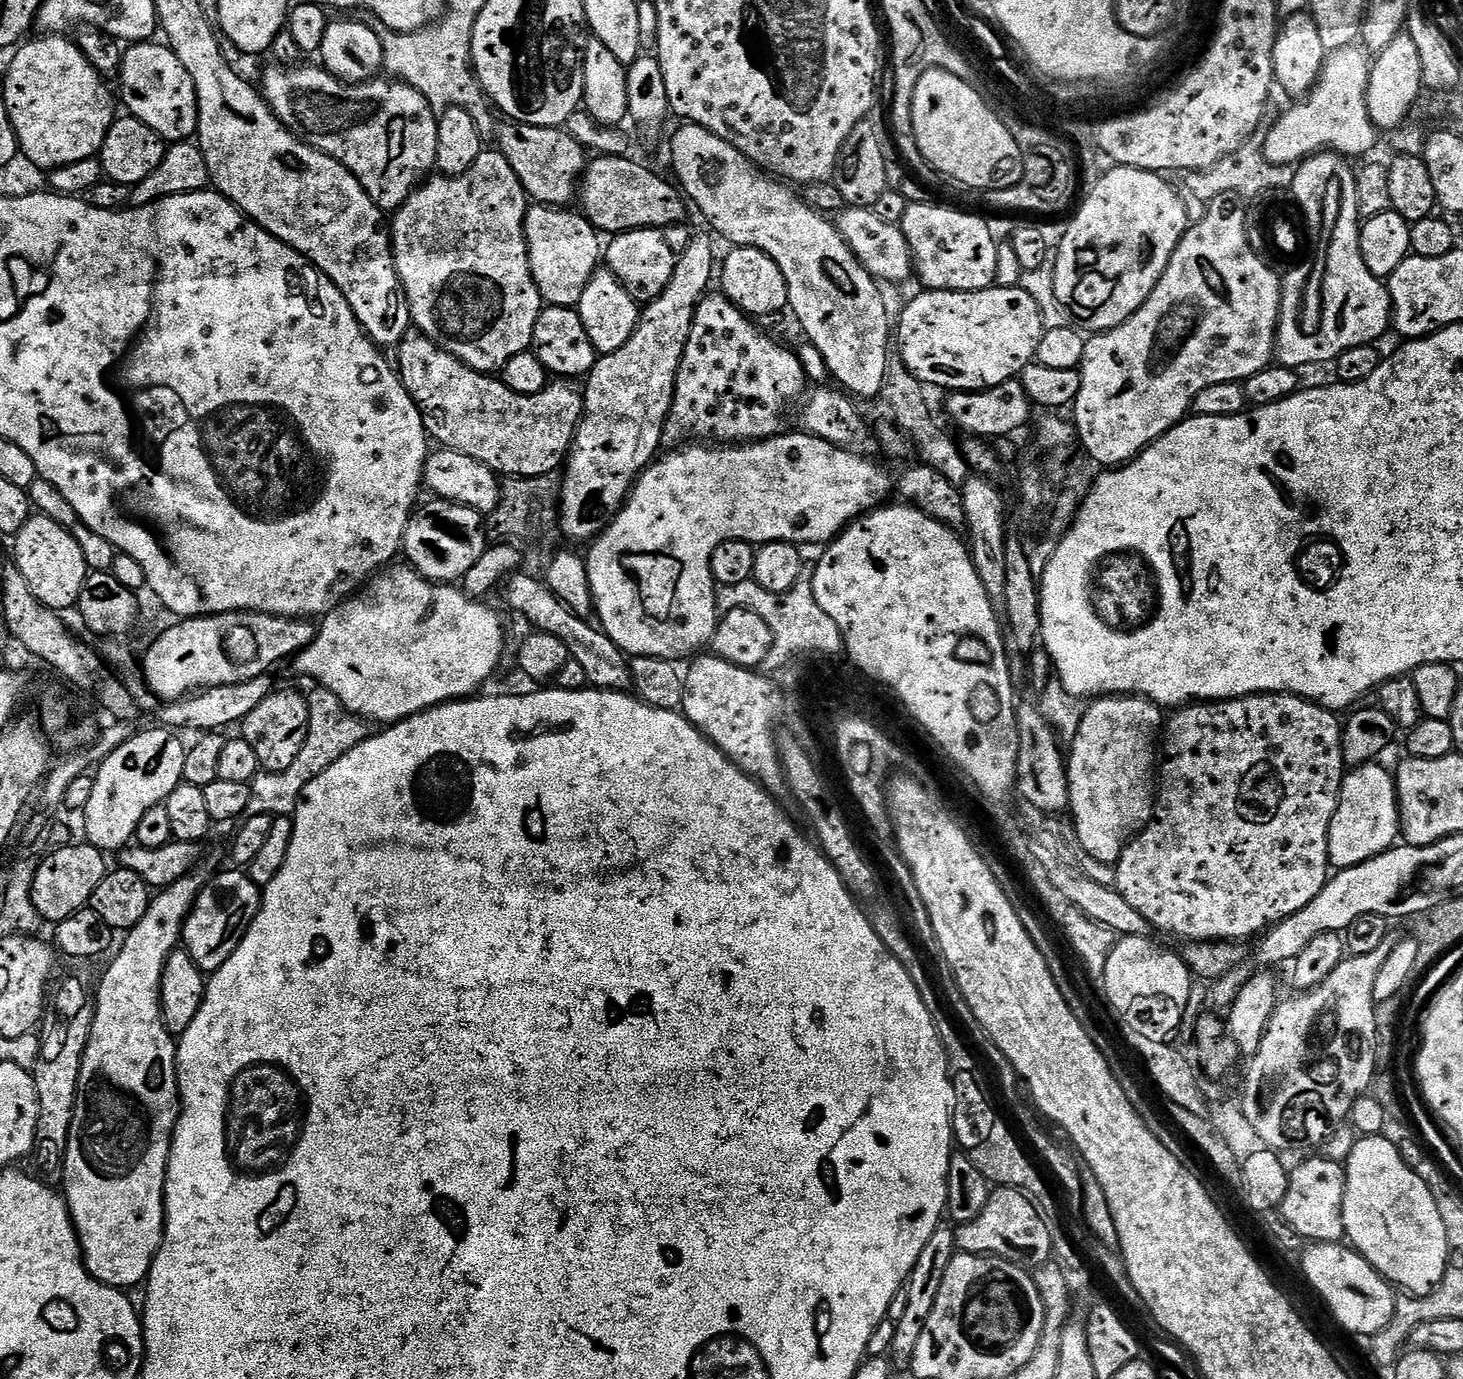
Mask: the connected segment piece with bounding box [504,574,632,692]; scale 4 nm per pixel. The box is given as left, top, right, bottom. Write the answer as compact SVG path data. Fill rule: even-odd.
M516 574L507 581L504 596L508 604L520 616L525 616L532 623L531 627L538 632L554 634L562 642L566 642L566 650L574 662L586 670L589 685L594 688L605 688L608 692L628 692L632 688L632 675L628 669L629 657L602 631L595 623L585 617L576 616L565 604L558 602L543 579L525 574Z

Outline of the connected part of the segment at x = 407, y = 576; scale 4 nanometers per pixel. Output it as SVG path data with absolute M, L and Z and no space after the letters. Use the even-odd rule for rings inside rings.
M396 562L375 573L359 591L323 617L316 637L296 653L294 663L302 675L336 694L346 711L377 725L391 726L428 708L479 693L495 674L503 652L504 628L484 602L468 597L451 583L428 580L407 563Z

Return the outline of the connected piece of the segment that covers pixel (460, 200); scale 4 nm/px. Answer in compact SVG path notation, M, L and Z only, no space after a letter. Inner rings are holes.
M484 150L474 162L474 166L470 166L470 170L466 170L466 174L461 176L436 174L425 179L420 187L413 192L412 197L401 208L396 209L390 220L392 262L400 279L400 286L404 290L404 296L408 300L408 309L412 315L415 331L433 340L438 347L446 350L454 358L458 358L466 366L470 366L475 372L499 373L506 366L506 362L510 362L510 358L514 358L514 354L527 352L532 346L532 335L534 334L534 326L540 317L542 301L540 291L530 270L528 243L524 233L524 216L528 213L529 207L530 201L524 187L518 182L518 174L514 174L510 162L506 162L506 158L498 150L492 150L492 152Z

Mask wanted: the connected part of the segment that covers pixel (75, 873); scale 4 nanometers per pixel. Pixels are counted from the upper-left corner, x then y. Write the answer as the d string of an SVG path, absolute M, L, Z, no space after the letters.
M81 842L77 848L60 846L36 864L36 873L32 879L32 901L36 907L35 915L44 920L59 922L70 918L78 910L89 907L98 882L108 875L110 865L107 864L105 853L92 844Z

